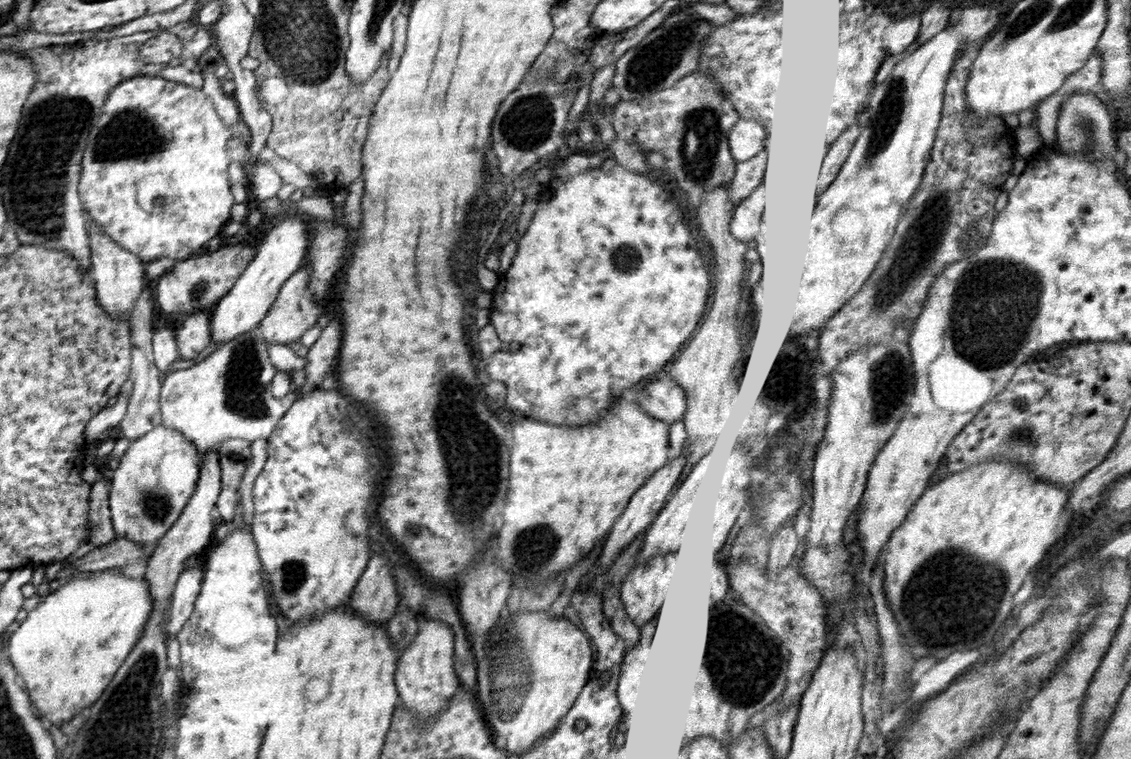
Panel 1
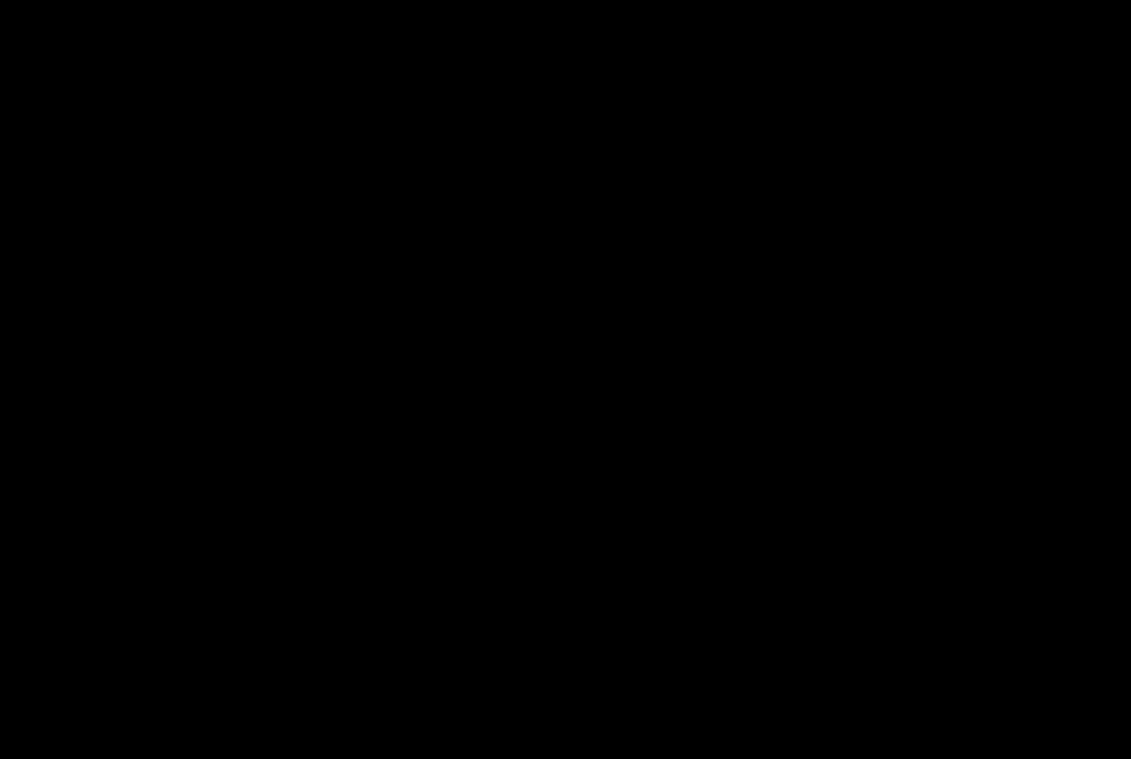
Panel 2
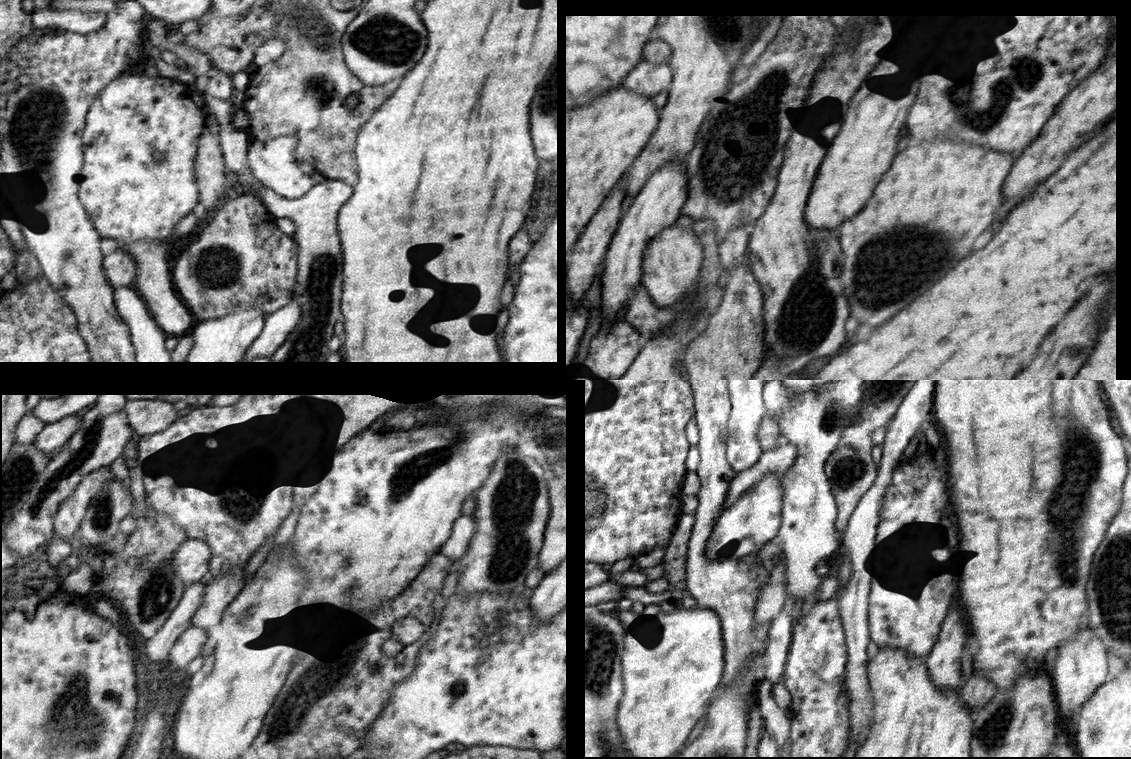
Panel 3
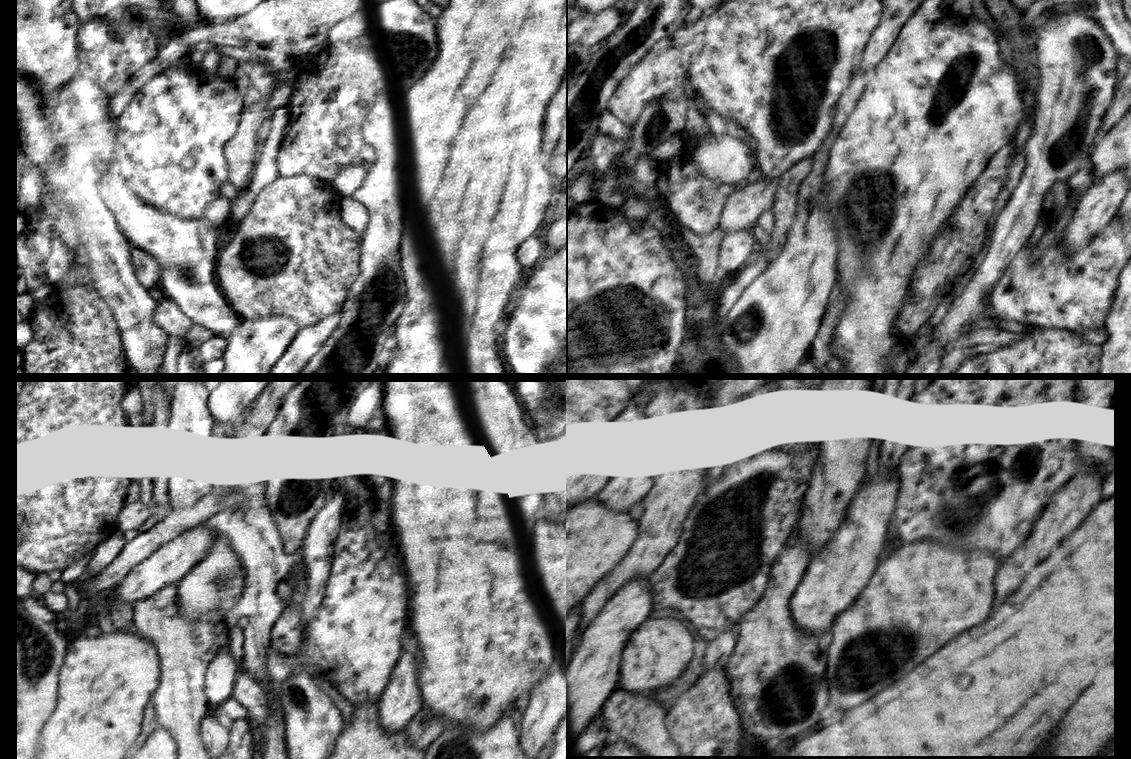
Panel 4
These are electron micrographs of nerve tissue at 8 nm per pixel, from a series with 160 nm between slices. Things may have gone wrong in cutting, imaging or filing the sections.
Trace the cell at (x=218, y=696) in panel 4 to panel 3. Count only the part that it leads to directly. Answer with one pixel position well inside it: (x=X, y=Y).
(x=780, y=634)

